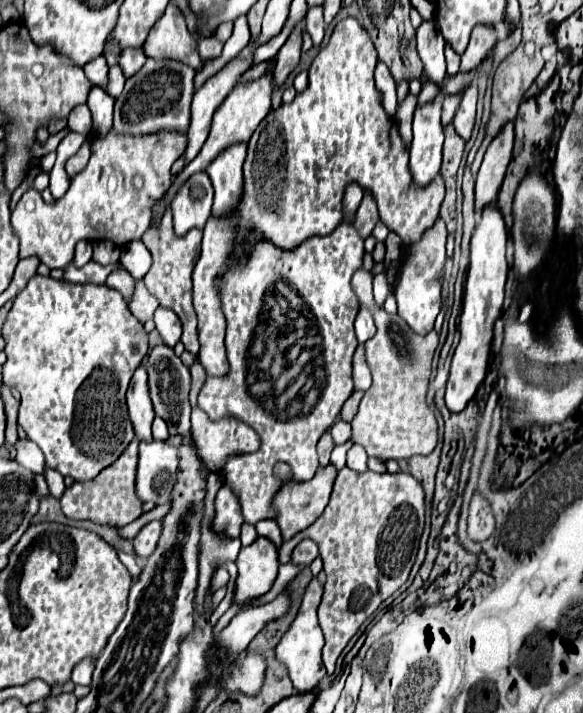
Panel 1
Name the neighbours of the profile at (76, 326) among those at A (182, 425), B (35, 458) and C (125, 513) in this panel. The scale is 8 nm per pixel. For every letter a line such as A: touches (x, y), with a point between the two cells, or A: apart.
A: touches (145, 355)
B: touches (39, 448)
C: touches (106, 466)

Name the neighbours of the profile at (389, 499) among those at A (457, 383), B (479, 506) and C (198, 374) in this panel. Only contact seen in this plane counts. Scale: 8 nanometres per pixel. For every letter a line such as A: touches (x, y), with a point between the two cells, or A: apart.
A: apart
B: apart
C: apart

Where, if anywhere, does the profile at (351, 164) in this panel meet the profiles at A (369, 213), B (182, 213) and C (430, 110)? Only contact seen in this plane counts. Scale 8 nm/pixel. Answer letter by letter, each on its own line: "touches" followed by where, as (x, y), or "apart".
A: touches (375, 200)
B: touches (205, 223)
C: touches (410, 173)

